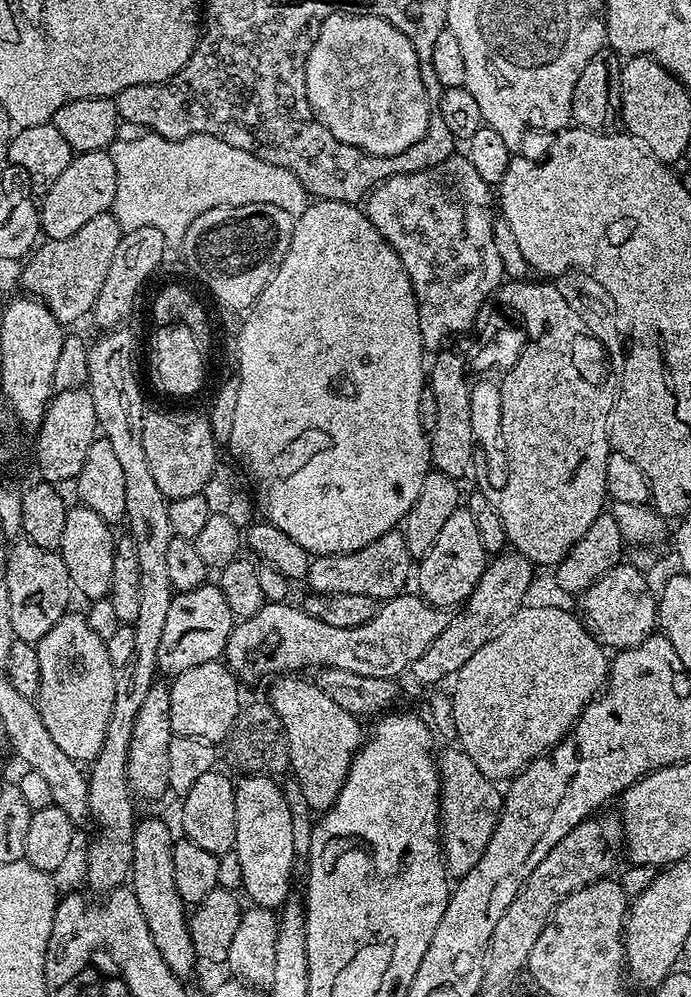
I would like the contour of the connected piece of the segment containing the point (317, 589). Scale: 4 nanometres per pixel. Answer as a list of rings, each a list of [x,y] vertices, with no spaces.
[[[393,530],[382,534],[370,546],[362,550],[343,552],[337,556],[318,556],[308,565],[306,584],[313,593],[322,596],[334,594],[366,594],[377,602],[393,600],[405,591],[414,572],[414,558],[406,550],[406,538],[403,531]]]

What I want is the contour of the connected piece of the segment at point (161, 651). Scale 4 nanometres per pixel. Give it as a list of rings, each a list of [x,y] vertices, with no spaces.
[[[205,582],[190,592],[176,592],[166,613],[162,642],[158,646],[157,669],[168,678],[175,678],[202,662],[220,660],[234,627],[234,617],[222,598],[222,590],[212,582]]]

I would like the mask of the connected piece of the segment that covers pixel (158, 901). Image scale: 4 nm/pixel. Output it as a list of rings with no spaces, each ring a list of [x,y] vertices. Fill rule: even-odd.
[[[144,820],[141,824],[139,821],[135,825],[132,833],[130,889],[137,896],[143,917],[150,928],[150,935],[165,959],[166,966],[179,978],[187,978],[192,967],[197,967],[198,961],[188,929],[190,916],[184,899],[178,894],[178,886],[174,886],[173,843],[174,835],[160,820]]]

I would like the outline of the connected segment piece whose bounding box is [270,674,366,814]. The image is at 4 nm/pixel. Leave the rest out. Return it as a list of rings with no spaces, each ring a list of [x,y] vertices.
[[[294,674],[273,679],[270,703],[278,718],[282,718],[288,739],[291,775],[296,775],[296,784],[305,802],[316,814],[323,814],[338,798],[352,758],[360,751],[366,732],[360,729],[361,721],[357,717],[342,710],[342,706],[338,706],[338,702],[331,700],[327,694],[322,694],[315,682],[300,679],[304,678]]]

